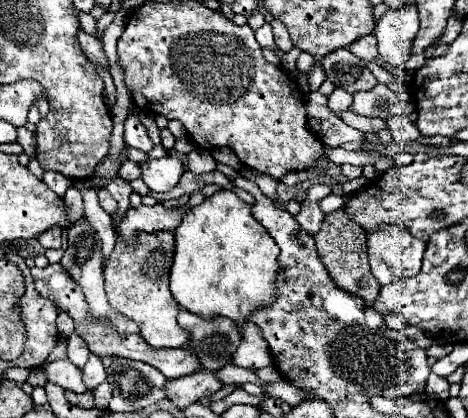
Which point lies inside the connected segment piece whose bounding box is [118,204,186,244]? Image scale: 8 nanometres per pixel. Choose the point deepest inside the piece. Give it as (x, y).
(148, 218)

